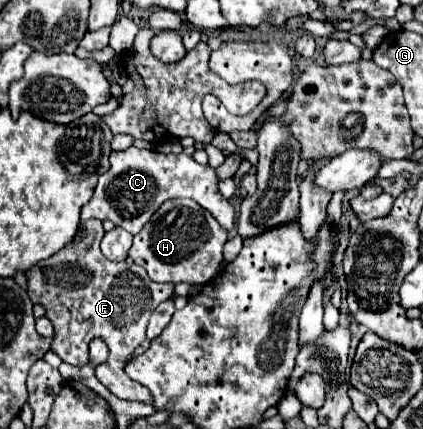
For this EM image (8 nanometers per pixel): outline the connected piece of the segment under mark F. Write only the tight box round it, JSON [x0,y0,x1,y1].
[28,219,174,403]

